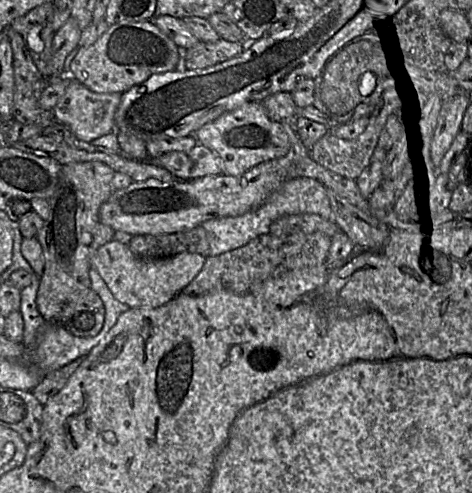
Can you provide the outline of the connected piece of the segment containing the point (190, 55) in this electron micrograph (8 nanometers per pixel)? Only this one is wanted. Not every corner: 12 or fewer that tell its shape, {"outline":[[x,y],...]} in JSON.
{"outline":[[220,38],[187,49],[187,69],[206,68],[239,55],[245,42]]}

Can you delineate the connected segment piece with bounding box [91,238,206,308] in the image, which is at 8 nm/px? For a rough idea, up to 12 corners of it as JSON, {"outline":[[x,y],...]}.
{"outline":[[112,239],[91,258],[113,296],[134,307],[173,299],[206,256],[143,259]]}

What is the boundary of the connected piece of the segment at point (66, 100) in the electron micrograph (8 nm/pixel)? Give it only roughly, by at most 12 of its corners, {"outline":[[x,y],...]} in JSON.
{"outline":[[75,79],[51,111],[91,142],[115,132],[122,93]]}

